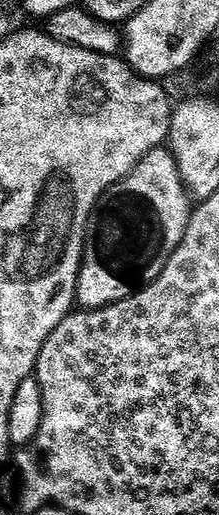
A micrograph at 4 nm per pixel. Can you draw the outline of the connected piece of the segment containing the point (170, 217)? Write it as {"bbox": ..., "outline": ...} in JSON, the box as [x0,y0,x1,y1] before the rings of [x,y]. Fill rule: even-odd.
{"bbox":[76,146,191,309],"outline":[[[164,146],[156,147],[127,178],[120,179],[114,187],[105,191],[105,196],[97,202],[85,230],[85,255],[81,258],[81,272],[77,282],[76,306],[81,309],[96,309],[123,301],[137,291],[141,291],[167,265],[171,253],[183,241],[183,233],[189,224],[191,196],[181,181],[176,159]],[[150,235],[149,243],[137,243]]]}

